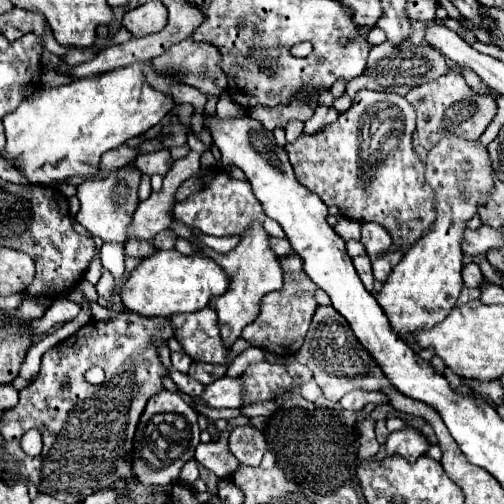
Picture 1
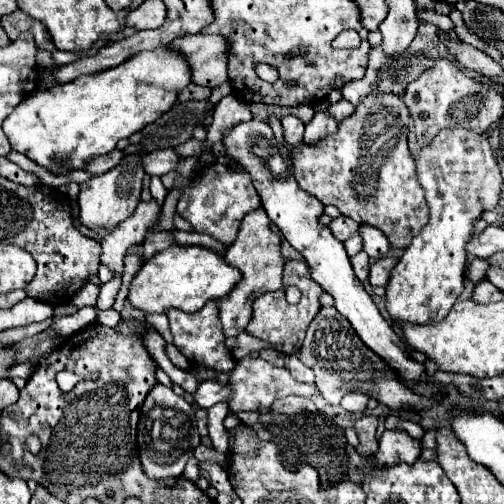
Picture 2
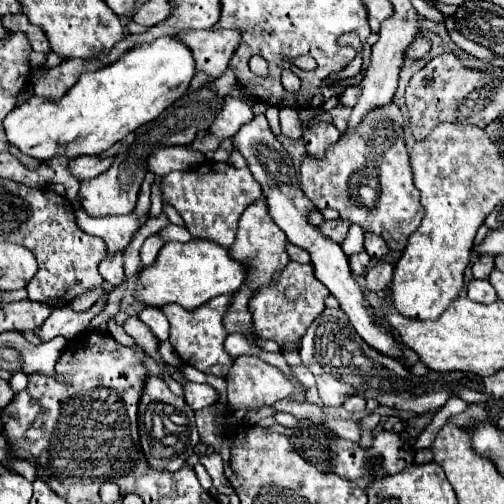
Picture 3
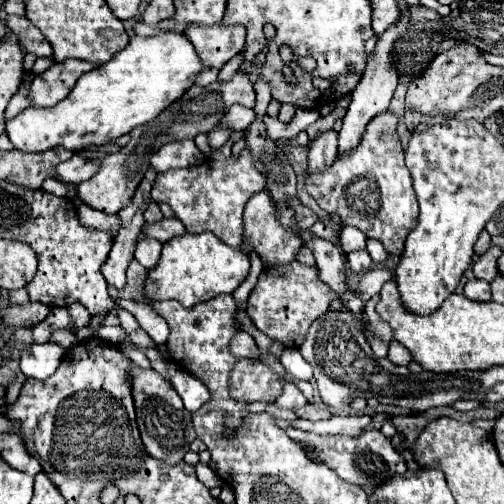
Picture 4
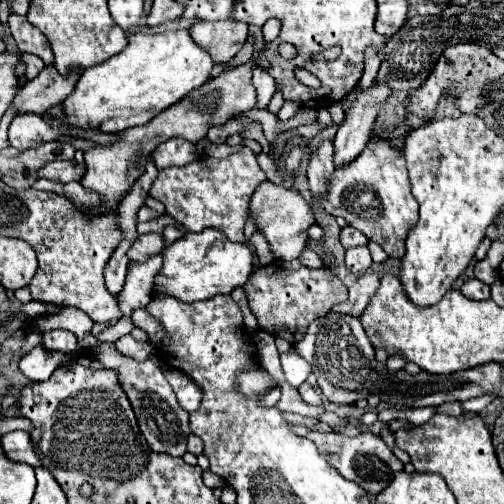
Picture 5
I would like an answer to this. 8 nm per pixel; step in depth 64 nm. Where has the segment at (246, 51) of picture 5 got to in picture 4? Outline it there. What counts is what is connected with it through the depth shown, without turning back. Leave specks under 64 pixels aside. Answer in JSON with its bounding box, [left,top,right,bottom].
[218,54,240,80]

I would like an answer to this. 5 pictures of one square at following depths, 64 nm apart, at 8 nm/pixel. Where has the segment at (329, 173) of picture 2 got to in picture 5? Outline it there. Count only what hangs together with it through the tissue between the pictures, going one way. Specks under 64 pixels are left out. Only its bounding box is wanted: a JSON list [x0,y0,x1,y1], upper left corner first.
[322,134,418,258]

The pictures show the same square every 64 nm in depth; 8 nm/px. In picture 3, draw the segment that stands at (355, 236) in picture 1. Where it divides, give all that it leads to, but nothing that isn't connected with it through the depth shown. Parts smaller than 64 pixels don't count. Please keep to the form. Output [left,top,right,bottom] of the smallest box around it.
[320,218,350,244]

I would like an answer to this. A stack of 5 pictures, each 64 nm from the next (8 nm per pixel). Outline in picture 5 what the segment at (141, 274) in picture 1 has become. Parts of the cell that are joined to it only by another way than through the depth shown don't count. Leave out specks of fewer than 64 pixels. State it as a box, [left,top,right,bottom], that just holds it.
[154,228,252,302]

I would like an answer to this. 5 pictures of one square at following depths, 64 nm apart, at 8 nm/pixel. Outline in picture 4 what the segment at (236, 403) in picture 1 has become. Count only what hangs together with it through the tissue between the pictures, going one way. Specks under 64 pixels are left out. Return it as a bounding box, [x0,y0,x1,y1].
[168,362,210,412]

